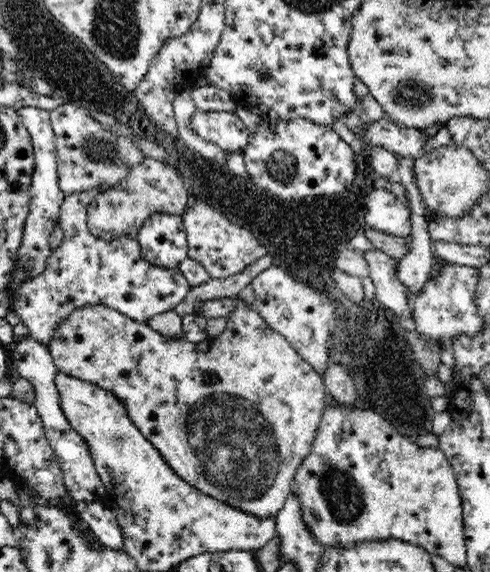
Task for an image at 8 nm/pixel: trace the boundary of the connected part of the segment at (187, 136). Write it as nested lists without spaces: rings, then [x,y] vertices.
[[[192,92],[176,94],[172,104],[174,104],[174,120],[176,120],[176,126],[178,126],[178,134],[184,140],[184,144],[190,150],[198,152],[202,158],[226,164],[228,154],[222,148],[218,148],[216,144],[212,144],[208,140],[202,140],[196,132],[192,132],[192,122],[194,122],[194,116],[198,114],[198,106],[196,106]]]

